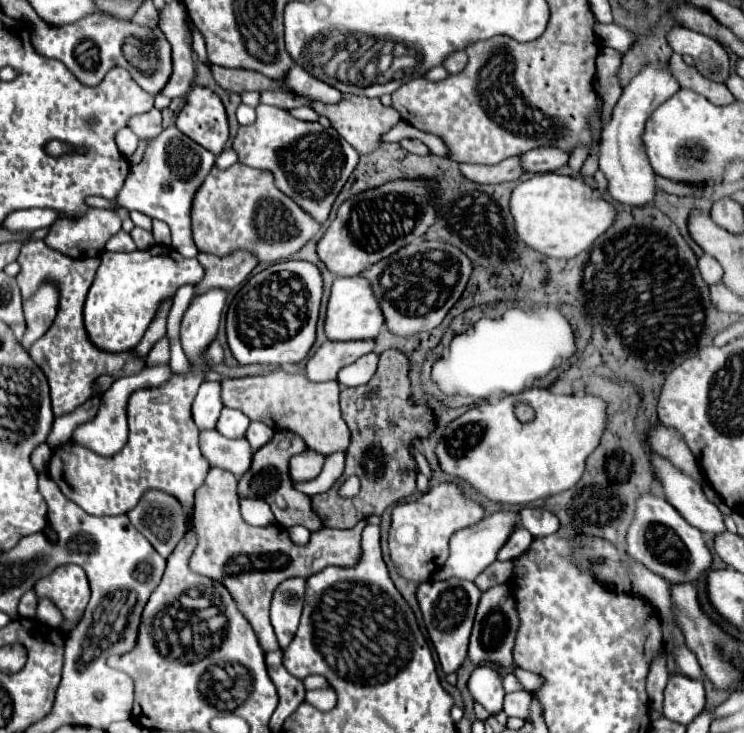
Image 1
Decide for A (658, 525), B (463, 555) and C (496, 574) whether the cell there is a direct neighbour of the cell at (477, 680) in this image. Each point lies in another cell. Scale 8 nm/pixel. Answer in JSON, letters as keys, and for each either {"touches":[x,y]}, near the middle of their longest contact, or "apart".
{"A":"apart","B":"apart","C":"apart"}

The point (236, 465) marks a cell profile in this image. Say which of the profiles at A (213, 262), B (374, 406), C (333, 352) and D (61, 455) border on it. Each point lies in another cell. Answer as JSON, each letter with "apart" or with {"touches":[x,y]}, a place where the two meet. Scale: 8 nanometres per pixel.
{"A":"apart","B":"apart","C":"apart","D":{"touches":[201,450]}}

